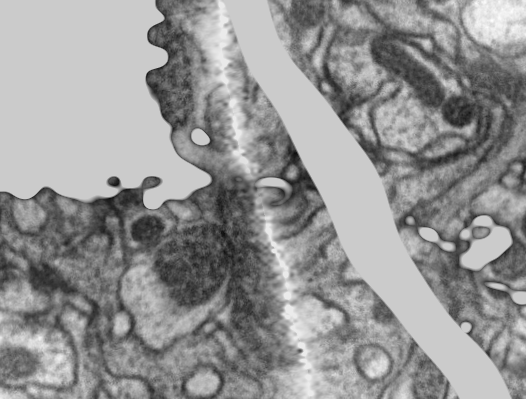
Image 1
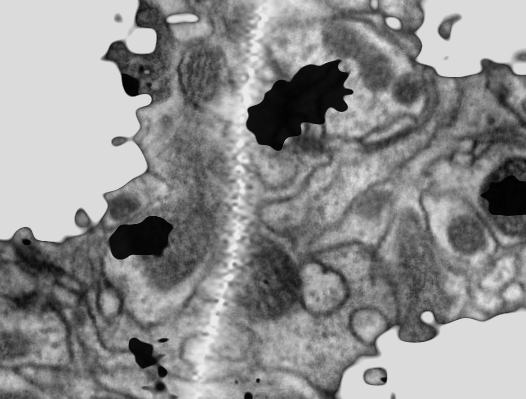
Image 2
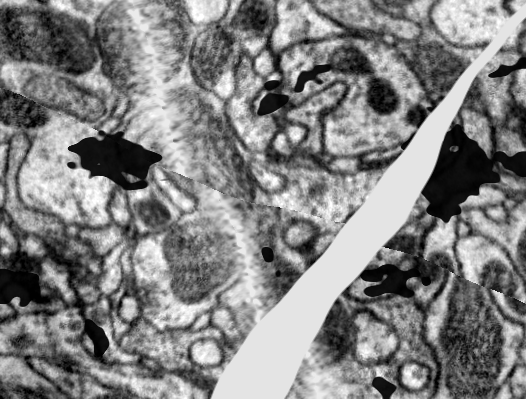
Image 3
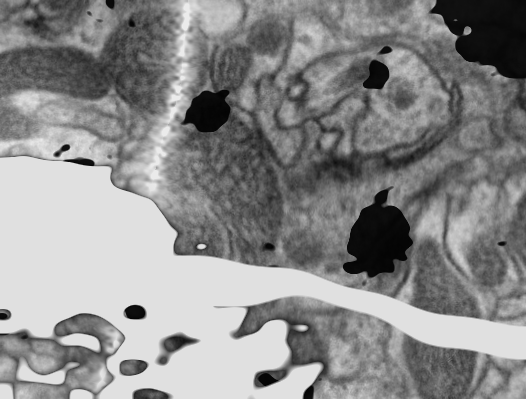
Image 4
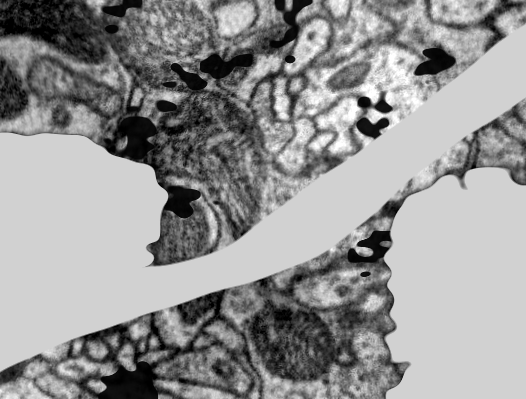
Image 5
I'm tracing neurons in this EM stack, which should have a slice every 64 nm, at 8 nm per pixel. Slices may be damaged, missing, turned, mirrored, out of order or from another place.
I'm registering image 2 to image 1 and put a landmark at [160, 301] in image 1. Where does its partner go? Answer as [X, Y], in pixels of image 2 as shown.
[145, 277]

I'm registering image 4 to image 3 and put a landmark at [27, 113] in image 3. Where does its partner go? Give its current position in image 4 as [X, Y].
[25, 126]

